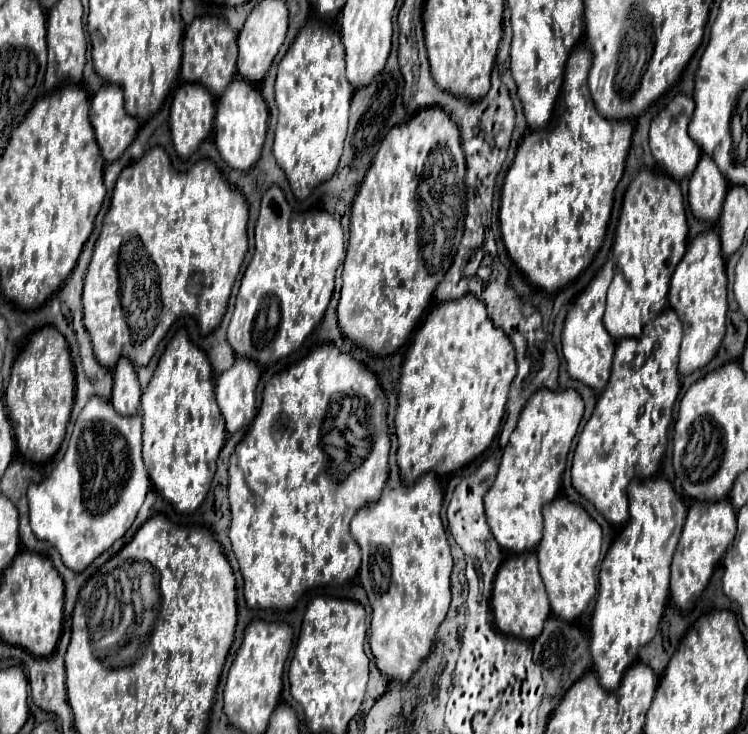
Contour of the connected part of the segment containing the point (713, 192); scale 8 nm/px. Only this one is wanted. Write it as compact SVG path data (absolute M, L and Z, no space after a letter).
M701 154L701 160L689 180L689 208L695 218L717 222L729 182L723 178L713 158Z

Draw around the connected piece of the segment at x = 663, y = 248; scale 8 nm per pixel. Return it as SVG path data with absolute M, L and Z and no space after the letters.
M641 168L629 182L615 234L615 276L607 292L603 322L607 332L619 338L635 338L643 326L659 316L667 306L667 278L683 258L687 246L687 220L683 194L677 182L661 182L653 172Z

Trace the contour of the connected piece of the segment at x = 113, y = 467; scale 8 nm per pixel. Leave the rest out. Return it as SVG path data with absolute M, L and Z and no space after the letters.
M91 396L73 426L63 460L43 482L29 484L33 534L51 542L65 566L81 572L115 540L123 538L145 500L149 484L141 458L141 416L121 416L109 400Z

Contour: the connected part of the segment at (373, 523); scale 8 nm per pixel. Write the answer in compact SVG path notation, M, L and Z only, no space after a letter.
M427 472L423 474L415 484L411 486L401 486L401 488L383 488L383 494L377 502L371 502L363 508L359 508L351 520L351 534L353 538L357 540L357 544L361 546L361 554L363 554L363 562L361 562L361 568L359 568L359 580L367 592L367 598L369 598L369 604L373 608L373 614L371 614L371 652L373 656L377 658L377 668L389 678L389 680L409 680L411 674L419 668L421 660L431 652L431 644L433 644L433 638L435 638L435 632L439 628L439 624L445 620L445 614L449 610L449 600L451 600L451 592L449 592L449 574L451 574L451 552L449 552L449 544L447 544L447 536L445 536L445 528L441 524L441 502L443 502L443 490L441 490L441 484L435 476L435 472Z

